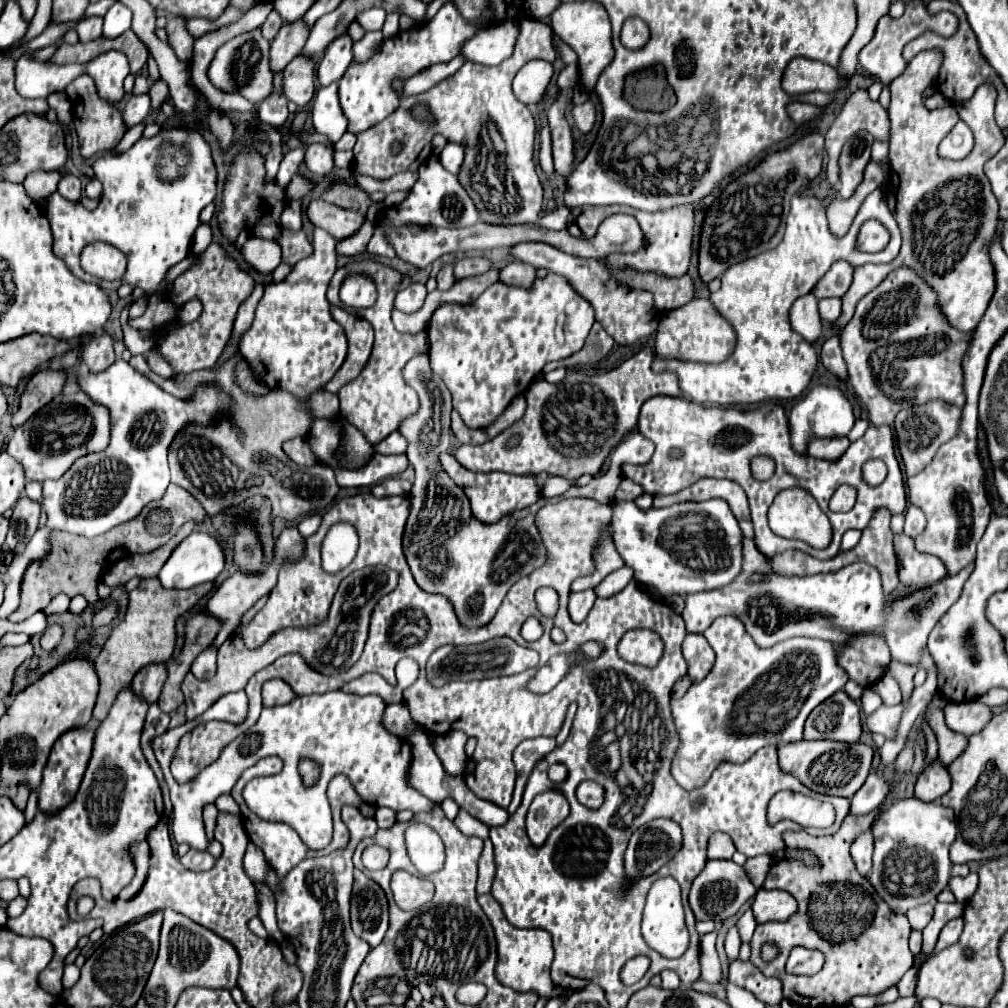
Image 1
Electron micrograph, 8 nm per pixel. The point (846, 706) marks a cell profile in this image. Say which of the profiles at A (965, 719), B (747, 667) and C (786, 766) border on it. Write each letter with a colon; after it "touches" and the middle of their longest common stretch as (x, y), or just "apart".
A: apart
B: touches (816, 707)
C: touches (830, 739)

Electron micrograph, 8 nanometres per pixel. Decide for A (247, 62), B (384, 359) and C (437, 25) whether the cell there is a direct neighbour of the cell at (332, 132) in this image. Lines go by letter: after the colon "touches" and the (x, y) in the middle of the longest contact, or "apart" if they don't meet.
A: apart
B: apart
C: touches (341, 107)

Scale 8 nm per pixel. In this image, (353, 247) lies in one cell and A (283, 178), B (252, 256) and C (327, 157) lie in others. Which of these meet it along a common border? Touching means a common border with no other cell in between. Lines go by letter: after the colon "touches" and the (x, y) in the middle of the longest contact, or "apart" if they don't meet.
A: apart
B: apart
C: apart

